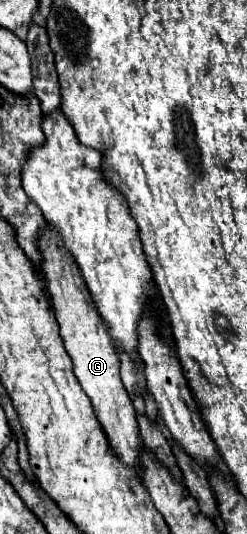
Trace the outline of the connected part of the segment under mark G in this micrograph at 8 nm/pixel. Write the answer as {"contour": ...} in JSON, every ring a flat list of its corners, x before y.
{"contour":[[48,226,48,230,40,236,40,250,44,256,42,270,48,278,46,280,48,292,52,298,56,320,60,324,60,336,64,340,68,356,74,362,74,374,76,374,82,390,92,400,96,418,102,424,102,430,110,442,110,448,118,454,118,458,124,462,124,466,128,466,138,476,142,476,140,456,144,452,144,444,142,444,138,422,136,422,136,410,132,406,128,392,122,386,120,358,112,348,112,340,106,332,106,326,104,326,100,314,96,312,96,306,88,294,88,288,84,286,84,280,80,276,80,270,78,270,72,254,56,238,56,232,52,226]]}

